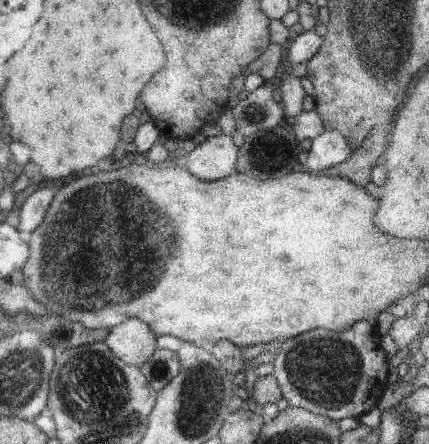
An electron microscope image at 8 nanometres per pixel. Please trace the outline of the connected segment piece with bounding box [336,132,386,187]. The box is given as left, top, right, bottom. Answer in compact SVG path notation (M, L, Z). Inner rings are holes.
M380 132L368 135L344 162L336 165L336 174L354 182L356 186L365 187L371 181L374 166L380 163L384 148L386 136Z

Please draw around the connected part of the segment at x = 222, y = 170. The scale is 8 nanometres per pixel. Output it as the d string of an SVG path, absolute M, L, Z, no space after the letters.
M222 133L207 138L196 150L186 156L183 162L201 179L217 181L228 178L236 172L238 149L234 144L233 136Z

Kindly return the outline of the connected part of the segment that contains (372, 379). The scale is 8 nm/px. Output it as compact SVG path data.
M368 320L358 322L358 326L354 326L352 330L312 330L310 334L302 334L298 338L285 340L275 352L272 365L273 375L281 388L281 394L286 398L290 407L310 410L314 414L320 414L320 416L336 421L348 418L348 416L357 419L362 414L370 412L372 408L376 408L388 382L386 354L380 346L378 332L368 324Z

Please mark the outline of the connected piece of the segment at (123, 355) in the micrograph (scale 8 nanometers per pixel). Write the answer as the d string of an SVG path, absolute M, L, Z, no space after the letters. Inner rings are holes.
M130 318L114 330L110 338L110 348L124 362L142 366L157 352L158 337L150 323L141 318Z

